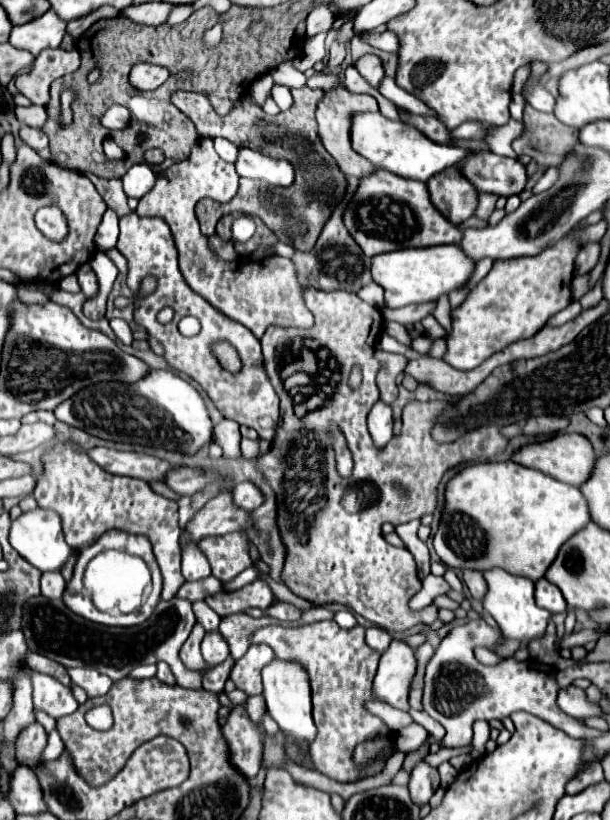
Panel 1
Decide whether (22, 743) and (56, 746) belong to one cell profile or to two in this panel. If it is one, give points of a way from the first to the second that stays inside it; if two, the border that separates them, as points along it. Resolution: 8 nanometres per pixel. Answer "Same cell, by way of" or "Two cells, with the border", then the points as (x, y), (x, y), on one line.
Two cells, with the border (43, 762), (41, 758), (42, 753), (44, 752), (44, 749), (47, 745), (47, 734)

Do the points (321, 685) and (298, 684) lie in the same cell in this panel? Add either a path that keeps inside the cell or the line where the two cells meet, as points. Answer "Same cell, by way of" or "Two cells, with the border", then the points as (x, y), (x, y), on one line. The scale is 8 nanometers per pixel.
Two cells, with the border (276, 658), (283, 659), (284, 661), (299, 661), (308, 672), (311, 685), (311, 698), (313, 703), (313, 720), (317, 727), (316, 738), (310, 743)

